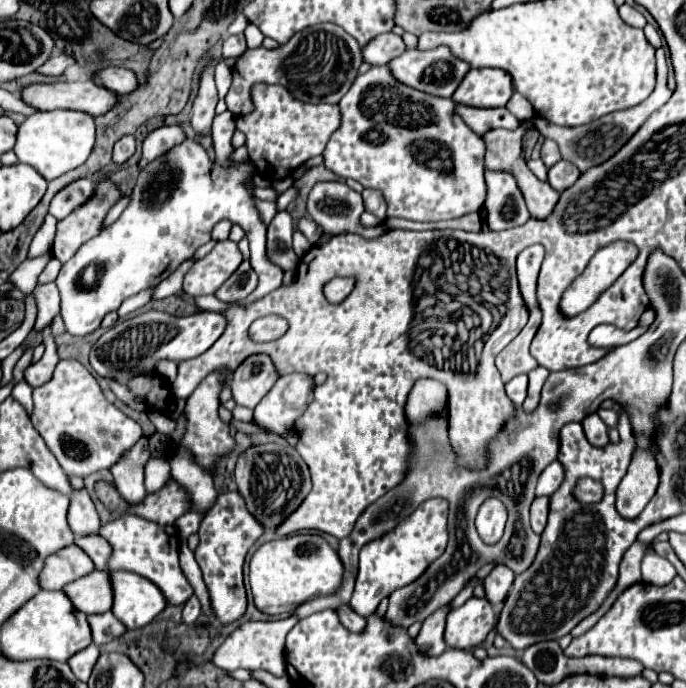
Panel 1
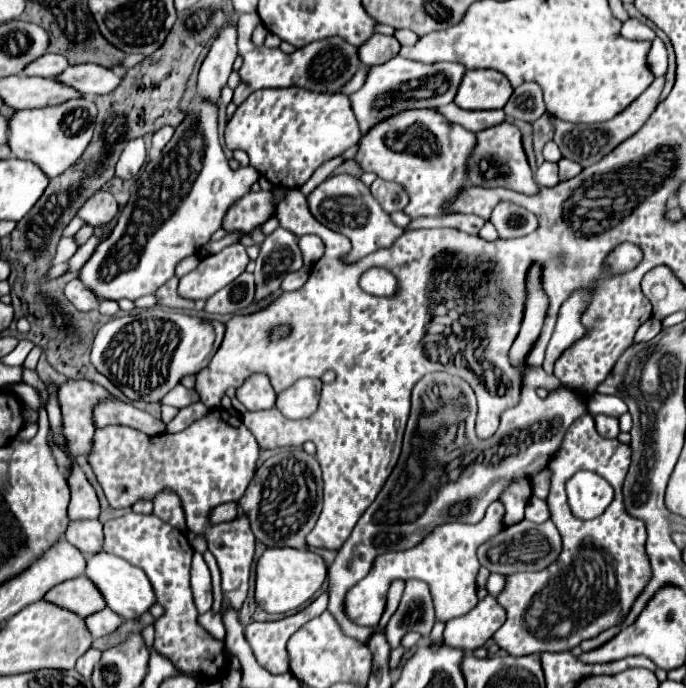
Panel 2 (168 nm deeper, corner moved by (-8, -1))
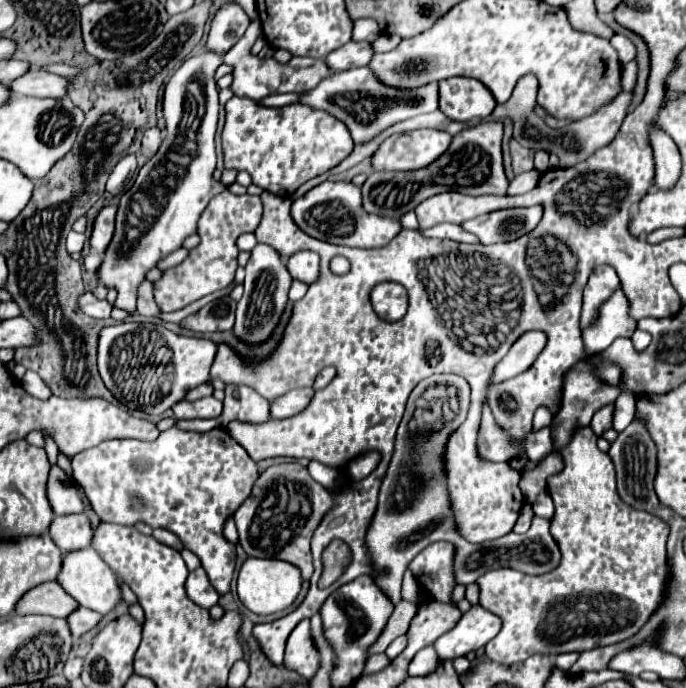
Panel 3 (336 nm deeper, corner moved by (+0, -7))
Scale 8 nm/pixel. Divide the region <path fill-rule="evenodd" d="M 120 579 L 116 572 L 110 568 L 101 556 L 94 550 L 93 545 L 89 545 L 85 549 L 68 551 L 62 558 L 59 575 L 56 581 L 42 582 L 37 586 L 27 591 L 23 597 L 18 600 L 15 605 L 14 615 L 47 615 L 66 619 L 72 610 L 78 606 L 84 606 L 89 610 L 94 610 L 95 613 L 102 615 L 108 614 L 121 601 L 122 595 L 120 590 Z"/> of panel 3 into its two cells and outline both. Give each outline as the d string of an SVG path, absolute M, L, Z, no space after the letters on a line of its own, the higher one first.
M93 545L85 549L68 551L62 558L59 575L56 582L65 593L77 601L78 606L84 606L95 613L108 614L121 601L120 579L101 556L94 550Z
M56 581L42 582L27 591L15 605L14 615L47 615L66 619L78 607Z

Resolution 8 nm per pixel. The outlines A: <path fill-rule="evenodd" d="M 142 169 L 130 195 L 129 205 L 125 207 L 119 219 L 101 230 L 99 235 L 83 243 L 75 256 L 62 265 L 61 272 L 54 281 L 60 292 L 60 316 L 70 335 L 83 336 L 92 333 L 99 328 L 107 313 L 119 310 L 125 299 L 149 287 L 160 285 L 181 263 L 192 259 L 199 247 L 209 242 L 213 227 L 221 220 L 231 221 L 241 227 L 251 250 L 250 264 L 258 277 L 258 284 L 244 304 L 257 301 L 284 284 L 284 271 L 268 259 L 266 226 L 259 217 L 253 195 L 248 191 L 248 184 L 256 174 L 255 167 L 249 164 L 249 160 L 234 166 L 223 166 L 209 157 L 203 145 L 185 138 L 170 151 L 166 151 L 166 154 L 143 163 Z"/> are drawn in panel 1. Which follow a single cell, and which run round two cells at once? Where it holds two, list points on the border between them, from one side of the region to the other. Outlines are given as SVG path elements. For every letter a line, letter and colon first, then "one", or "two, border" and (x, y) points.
A: one

